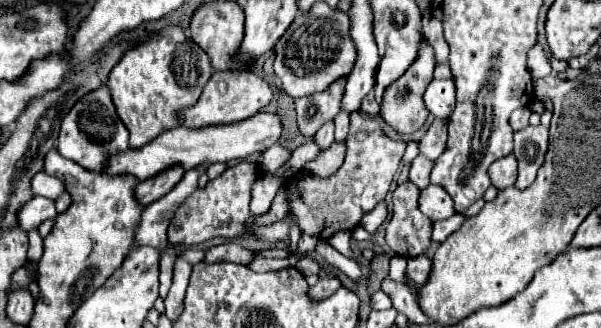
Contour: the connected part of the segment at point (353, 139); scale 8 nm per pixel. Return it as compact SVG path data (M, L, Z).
M354 112L350 116L350 132L346 138L346 158L340 170L330 178L302 174L302 178L290 180L282 186L288 194L292 220L304 234L316 236L318 240L328 240L340 230L352 230L360 224L366 212L386 198L388 184L398 172L404 150L406 142L386 136L372 116Z

